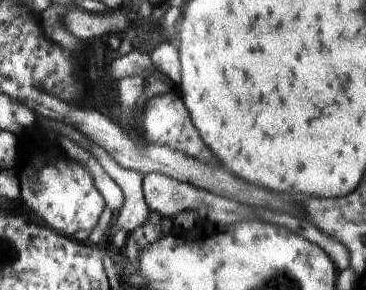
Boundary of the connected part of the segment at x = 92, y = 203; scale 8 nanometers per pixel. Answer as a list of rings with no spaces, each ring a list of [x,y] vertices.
[[[49,145],[37,151],[42,153],[36,153],[36,158],[23,167],[19,176],[21,201],[59,234],[74,238],[77,231],[92,231],[106,205],[89,172],[70,157],[70,148]]]

